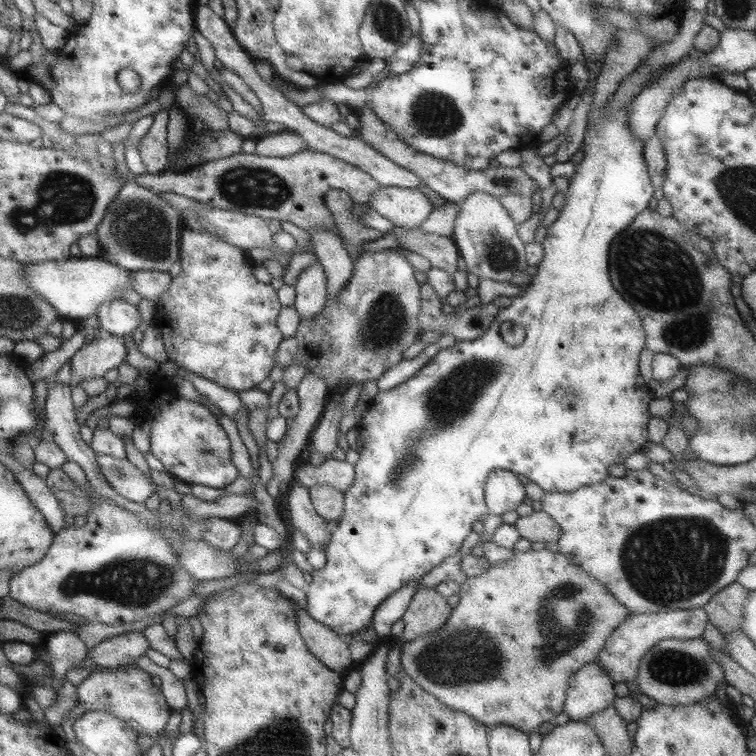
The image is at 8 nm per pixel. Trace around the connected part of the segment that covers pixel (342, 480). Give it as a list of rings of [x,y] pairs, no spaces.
[[[327,459],[325,465],[312,467],[310,464],[304,466],[294,465],[294,479],[299,480],[309,488],[314,485],[330,485],[346,492],[355,482],[356,472],[353,464],[346,461]]]

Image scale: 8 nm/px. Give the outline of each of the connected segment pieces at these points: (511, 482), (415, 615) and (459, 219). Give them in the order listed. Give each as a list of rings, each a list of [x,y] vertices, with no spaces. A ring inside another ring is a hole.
[[[504,469],[493,470],[485,484],[485,501],[491,514],[502,516],[509,510],[516,510],[526,498],[524,486],[515,472]]]
[[[436,588],[418,589],[402,620],[404,634],[401,638],[410,642],[418,637],[440,631],[448,623],[452,608]]]
[[[474,192],[457,206],[452,237],[460,257],[468,266],[468,273],[510,283],[514,275],[526,272],[529,265],[526,262],[525,244],[516,233],[517,224],[499,200],[484,192]]]

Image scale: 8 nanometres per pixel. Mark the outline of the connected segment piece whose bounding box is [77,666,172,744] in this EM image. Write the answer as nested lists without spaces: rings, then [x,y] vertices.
[[[126,666],[126,670],[119,668],[119,671],[115,672],[92,672],[77,686],[79,704],[94,714],[110,711],[119,718],[118,720],[124,720],[128,728],[134,728],[138,736],[150,736],[152,744],[157,744],[168,724],[172,710],[161,688],[152,684],[151,678],[148,672],[138,666]]]

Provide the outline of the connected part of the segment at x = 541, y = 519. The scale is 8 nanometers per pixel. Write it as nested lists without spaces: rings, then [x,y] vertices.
[[[543,510],[521,516],[514,526],[519,530],[521,538],[530,542],[558,542],[561,535],[561,526]]]

